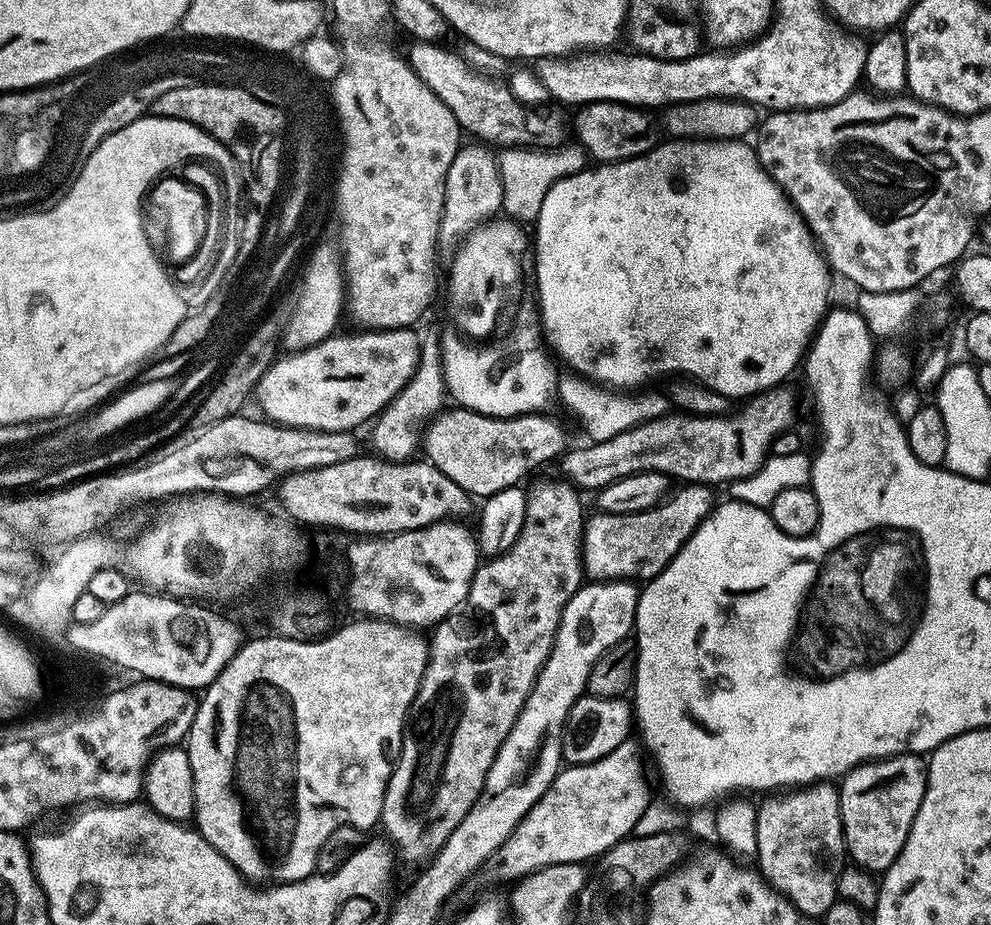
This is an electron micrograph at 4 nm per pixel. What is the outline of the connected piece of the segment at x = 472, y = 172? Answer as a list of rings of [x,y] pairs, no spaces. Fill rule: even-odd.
[[[484,146],[461,147],[460,153],[450,162],[444,187],[444,209],[440,223],[439,243],[450,250],[463,242],[473,230],[493,219],[504,203],[504,183],[495,155],[491,156]],[[478,147],[482,148],[478,148]]]

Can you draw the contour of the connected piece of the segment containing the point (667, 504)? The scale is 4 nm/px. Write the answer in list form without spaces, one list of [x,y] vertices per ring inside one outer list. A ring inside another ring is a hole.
[[[685,483],[677,488],[680,488],[677,492],[675,489],[663,502],[655,504],[653,508],[647,508],[644,512],[629,512],[623,518],[612,516],[609,512],[603,512],[603,519],[597,518],[596,515],[591,517],[591,524],[608,522],[606,534],[626,532],[624,536],[628,538],[620,538],[618,542],[628,542],[636,548],[636,566],[644,560],[644,566],[638,568],[638,575],[635,577],[637,581],[647,582],[658,575],[675,558],[680,547],[688,541],[690,534],[694,534],[694,530],[708,517],[714,507],[713,489],[709,485]]]

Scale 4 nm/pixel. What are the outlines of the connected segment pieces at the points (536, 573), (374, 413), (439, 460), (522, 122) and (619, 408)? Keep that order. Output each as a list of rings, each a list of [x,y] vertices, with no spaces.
[[[561,479],[550,480],[546,484],[536,484],[528,492],[526,502],[526,518],[522,522],[522,530],[518,538],[505,552],[499,556],[485,559],[479,565],[472,579],[472,585],[468,591],[468,599],[464,601],[462,607],[451,618],[444,620],[441,624],[435,625],[430,636],[428,645],[428,665],[422,674],[422,682],[416,691],[416,697],[411,708],[408,709],[408,718],[404,721],[404,741],[400,744],[400,754],[396,757],[392,766],[392,777],[386,786],[386,794],[382,802],[382,814],[380,815],[379,827],[384,828],[386,835],[392,839],[391,847],[396,847],[395,855],[401,856],[404,860],[421,860],[427,862],[436,855],[436,851],[450,838],[450,834],[466,818],[466,814],[474,806],[474,802],[482,794],[482,786],[486,782],[486,774],[490,774],[490,766],[502,746],[506,742],[506,734],[514,726],[550,650],[554,646],[556,631],[562,618],[562,610],[566,602],[580,589],[582,581],[585,579],[584,558],[582,555],[582,545],[584,542],[584,504],[580,501],[581,493],[573,485],[563,482]]]
[[[412,328],[356,331],[360,332],[352,332],[349,336],[330,335],[309,348],[301,348],[275,359],[262,374],[254,391],[254,400],[264,411],[261,413],[274,424],[318,432],[352,432],[359,424],[367,425],[379,416],[380,411],[404,389],[406,382],[410,382],[420,361],[422,340],[415,336]]]
[[[450,408],[441,411],[428,426],[422,452],[428,463],[442,470],[450,482],[458,482],[472,498],[487,498],[503,488],[517,487],[523,476],[563,456],[570,444],[563,426],[544,416],[548,414],[483,416],[469,408]]]
[[[418,40],[409,43],[406,61],[438,94],[446,106],[450,106],[450,114],[460,124],[465,133],[478,136],[479,141],[490,140],[499,146],[541,146],[551,147],[561,143],[564,128],[556,116],[543,116],[543,111],[527,108],[514,94],[510,94],[507,83],[499,79],[485,76],[481,72],[473,72],[467,62],[460,56],[459,51],[443,48],[444,44],[431,40]]]
[[[583,378],[561,379],[558,384],[558,400],[570,411],[576,412],[584,423],[584,432],[589,441],[609,440],[639,424],[646,424],[656,418],[669,415],[670,400],[660,392],[643,391],[641,394],[623,394],[621,391],[607,390]]]

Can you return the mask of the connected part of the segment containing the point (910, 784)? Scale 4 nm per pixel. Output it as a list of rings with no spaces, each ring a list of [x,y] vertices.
[[[920,754],[869,760],[850,770],[839,781],[840,817],[846,856],[865,872],[882,874],[898,858],[914,826],[918,806],[926,794],[928,766]]]

